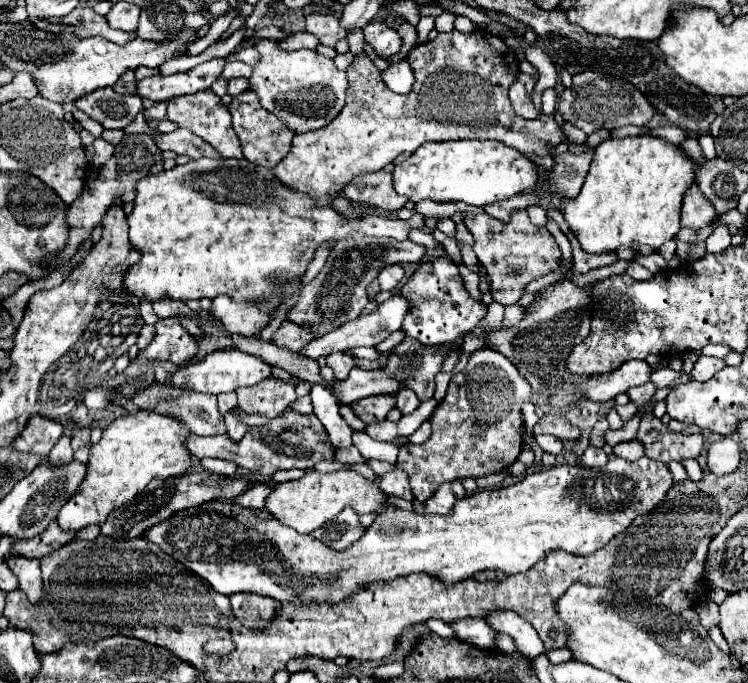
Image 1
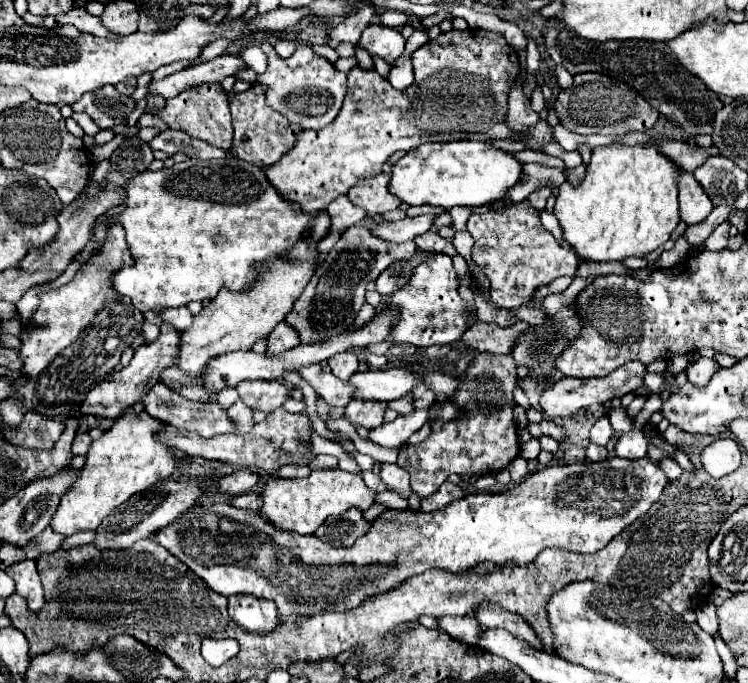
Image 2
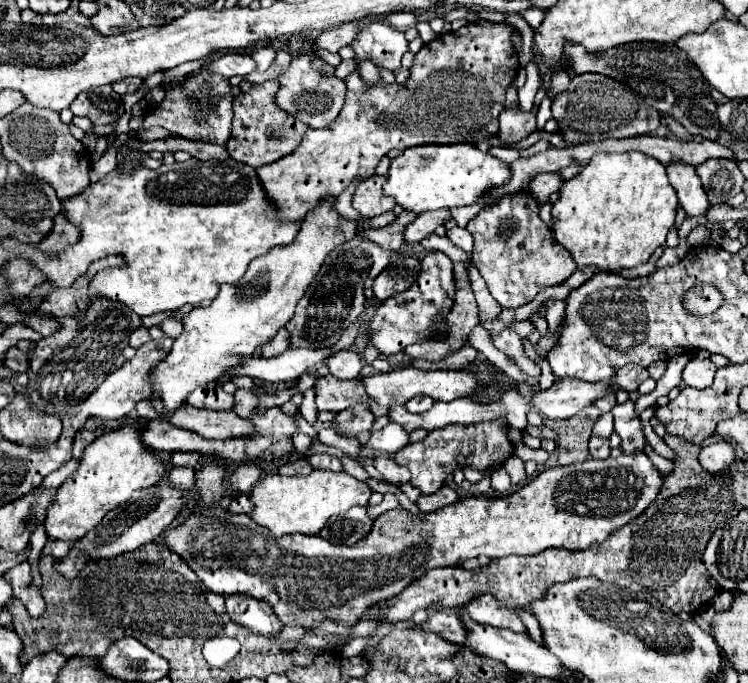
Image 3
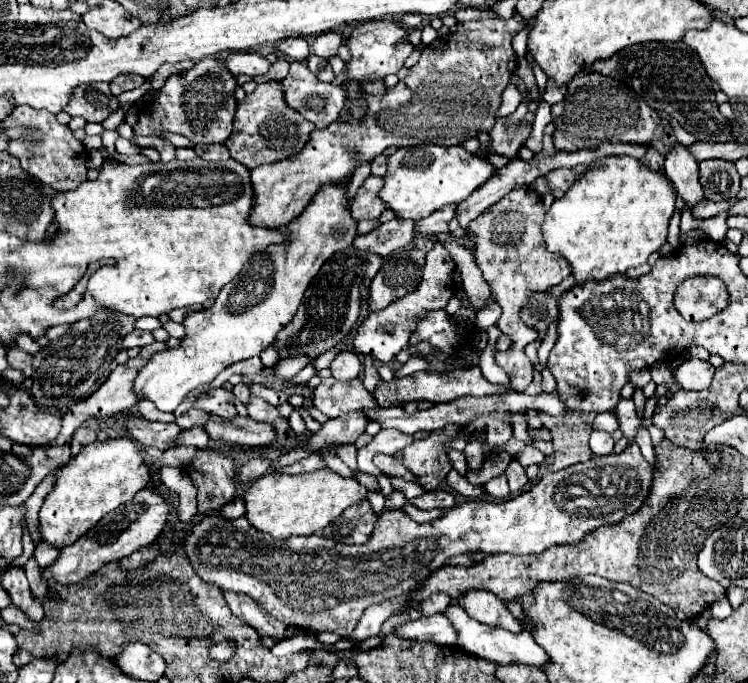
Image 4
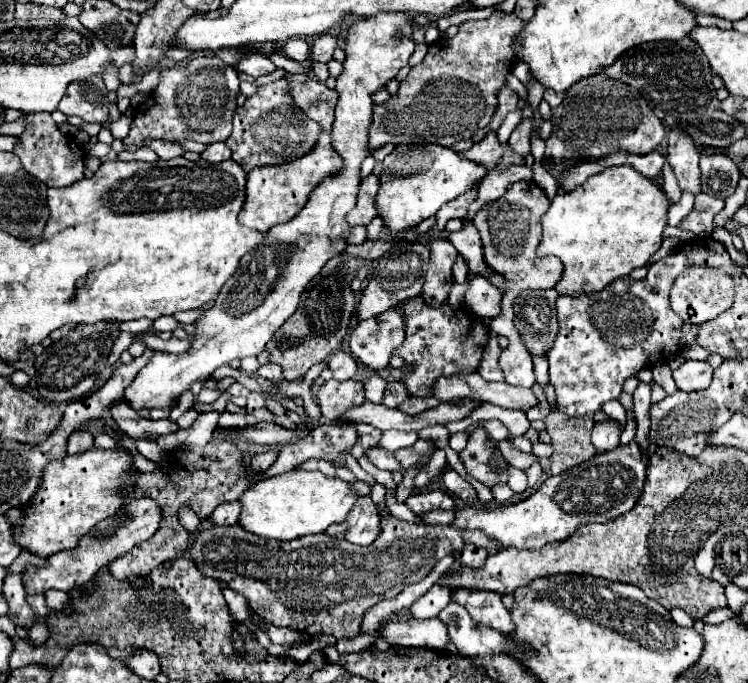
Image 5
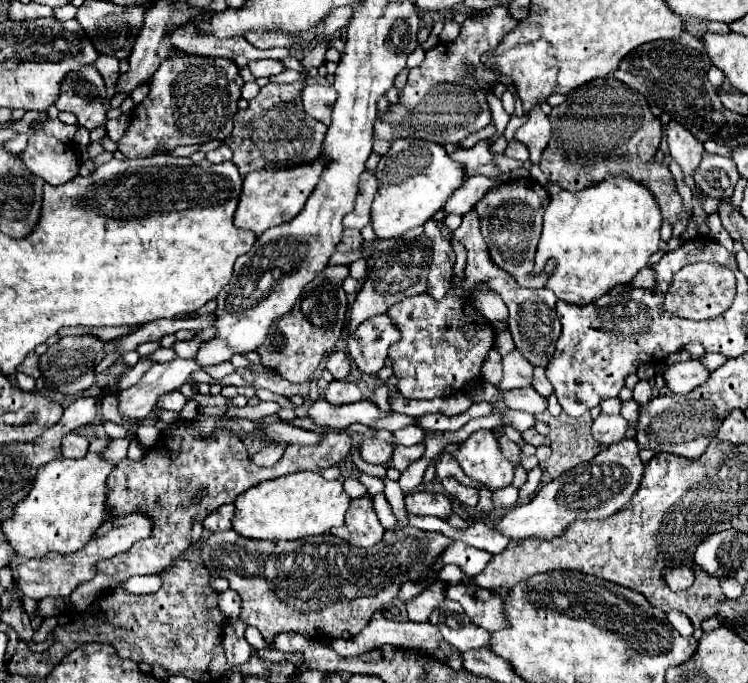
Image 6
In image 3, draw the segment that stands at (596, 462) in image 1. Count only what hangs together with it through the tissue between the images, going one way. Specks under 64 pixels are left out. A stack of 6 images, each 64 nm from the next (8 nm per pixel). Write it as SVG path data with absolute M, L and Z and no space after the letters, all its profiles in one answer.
M592 436L590 438L590 456L604 460L610 456L610 440L608 438L600 438L600 436Z

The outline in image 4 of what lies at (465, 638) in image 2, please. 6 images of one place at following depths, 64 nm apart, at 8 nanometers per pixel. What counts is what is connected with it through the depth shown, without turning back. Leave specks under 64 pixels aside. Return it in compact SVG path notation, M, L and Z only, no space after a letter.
M434 614L428 618L400 624L394 628L394 634L402 636L406 640L432 640L434 644L442 644L442 646L456 644L454 628L452 628L450 620L442 614Z

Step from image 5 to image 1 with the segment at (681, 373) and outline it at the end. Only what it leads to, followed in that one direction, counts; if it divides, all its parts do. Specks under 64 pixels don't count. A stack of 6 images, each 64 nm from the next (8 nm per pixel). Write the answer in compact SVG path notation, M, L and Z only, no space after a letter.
M700 356L700 358L696 360L690 376L692 376L692 380L696 380L696 382L706 382L706 380L710 380L718 370L722 370L724 366L726 366L726 364L724 364L724 360L720 360L720 358Z

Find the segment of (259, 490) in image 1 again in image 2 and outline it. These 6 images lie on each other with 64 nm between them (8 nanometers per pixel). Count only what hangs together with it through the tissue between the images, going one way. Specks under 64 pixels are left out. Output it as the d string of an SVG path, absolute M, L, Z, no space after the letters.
M248 492L248 494L234 496L230 504L238 506L238 508L248 508L248 510L260 510L260 506L262 506L262 502L260 502L260 498L258 498L256 492Z

